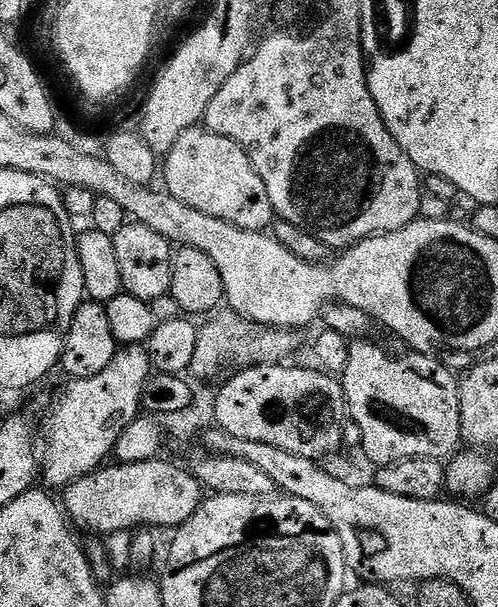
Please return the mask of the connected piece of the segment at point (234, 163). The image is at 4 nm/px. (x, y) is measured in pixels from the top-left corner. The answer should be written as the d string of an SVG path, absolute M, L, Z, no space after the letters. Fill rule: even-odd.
M195 126L186 129L182 135L177 138L176 144L167 152L164 166L162 164L162 178L164 174L164 184L167 195L173 196L178 202L206 214L210 218L218 218L227 224L233 224L236 228L241 228L247 232L264 232L267 224L271 225L274 220L270 194L266 194L266 186L254 170L250 158L244 153L244 148L238 146L225 136L219 136L209 132L203 126Z

